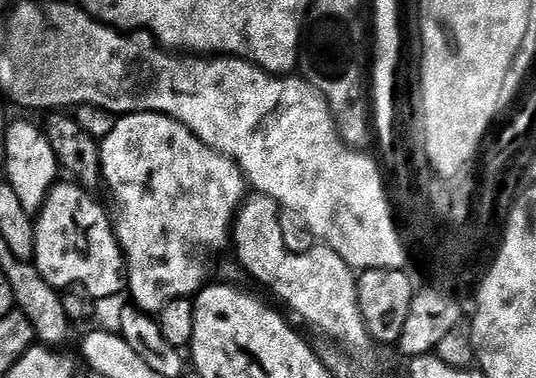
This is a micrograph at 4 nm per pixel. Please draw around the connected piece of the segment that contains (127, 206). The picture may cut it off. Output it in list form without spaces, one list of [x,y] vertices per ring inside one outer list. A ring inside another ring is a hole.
[[[161,113],[123,114],[117,120],[114,131],[110,131],[110,135],[106,135],[106,139],[99,142],[99,147],[102,185],[105,190],[108,188],[108,193],[112,196],[110,213],[114,218],[114,228],[120,250],[124,252],[126,289],[129,294],[132,292],[131,304],[141,313],[158,315],[162,311],[162,307],[166,307],[166,303],[174,303],[174,299],[179,297],[195,298],[196,294],[209,284],[208,264],[211,263],[212,256],[222,252],[226,247],[229,248],[232,240],[232,222],[236,219],[236,210],[243,205],[245,197],[250,193],[250,186],[248,180],[244,178],[244,173],[226,155],[214,151],[214,147],[206,147],[206,143],[202,143],[202,139],[198,139],[198,135],[194,135],[182,123]]]

